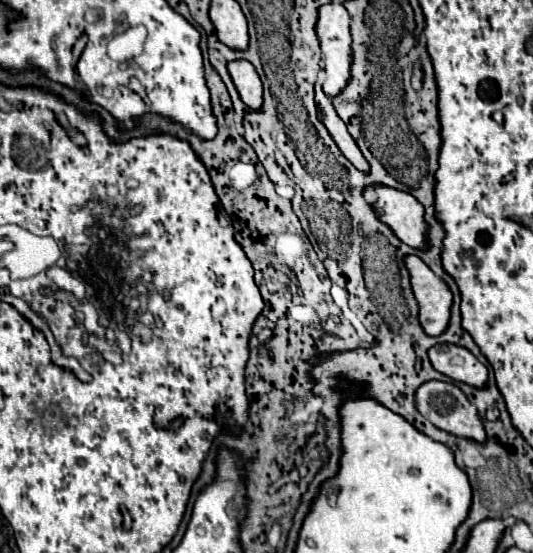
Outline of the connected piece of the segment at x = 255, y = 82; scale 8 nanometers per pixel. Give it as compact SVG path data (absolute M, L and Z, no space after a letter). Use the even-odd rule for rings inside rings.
M231 61L229 73L237 85L237 91L247 107L253 111L263 109L263 83L249 61Z

